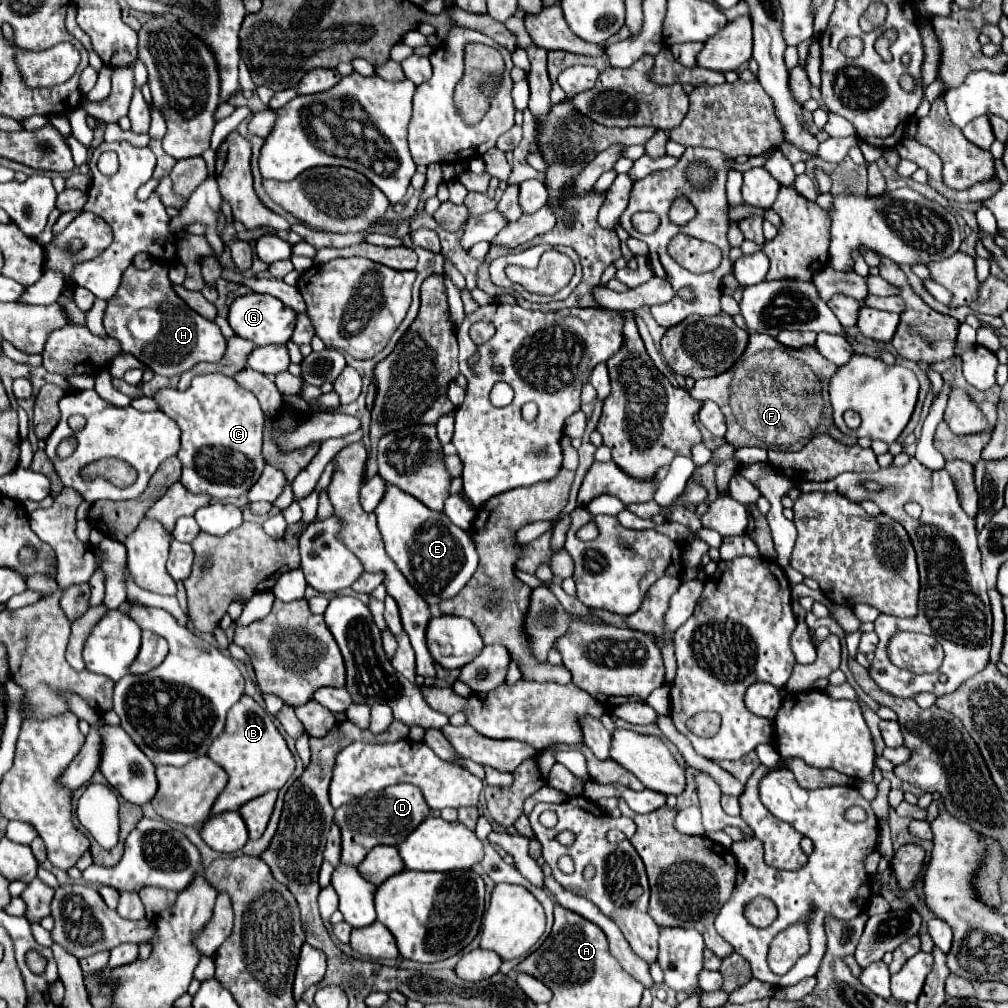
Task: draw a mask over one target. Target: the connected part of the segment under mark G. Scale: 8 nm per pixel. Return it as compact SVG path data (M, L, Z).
M249 293L243 297L237 297L231 307L229 307L229 317L227 317L231 329L243 337L253 341L255 345L271 345L271 343L287 343L293 335L295 327L295 311L285 307L279 299L271 295L261 295L261 293Z

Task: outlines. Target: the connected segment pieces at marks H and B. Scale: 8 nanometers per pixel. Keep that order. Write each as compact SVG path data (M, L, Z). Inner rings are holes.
M155 261L147 271L139 271L131 265L123 273L123 281L121 281L115 297L107 299L103 327L109 337L115 337L121 341L121 347L125 353L131 353L133 357L137 357L153 373L173 377L173 375L181 375L181 373L189 371L189 367L197 362L220 361L226 350L226 339L213 321L207 321L199 313L191 311L191 307L187 307L177 297L177 293L171 287L171 281L167 277L167 271L169 271L169 265L163 261ZM143 307L157 309L163 319L161 333L151 343L137 341L127 329L129 319Z
M243 695L227 713L225 731L213 741L207 755L229 775L229 785L217 797L213 813L237 811L245 801L251 801L271 789L281 789L295 769L295 759L287 749L287 743L275 727L271 715L249 695Z

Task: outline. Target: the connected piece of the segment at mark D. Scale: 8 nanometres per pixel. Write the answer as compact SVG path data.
M393 785L381 793L365 795L365 797L359 797L359 799L353 799L353 801L341 805L339 809L335 809L335 823L341 829L341 863L357 867L375 845L399 845L401 841L407 839L405 835L415 831L415 827L427 815L429 815L429 807L427 807L421 791L415 785Z

